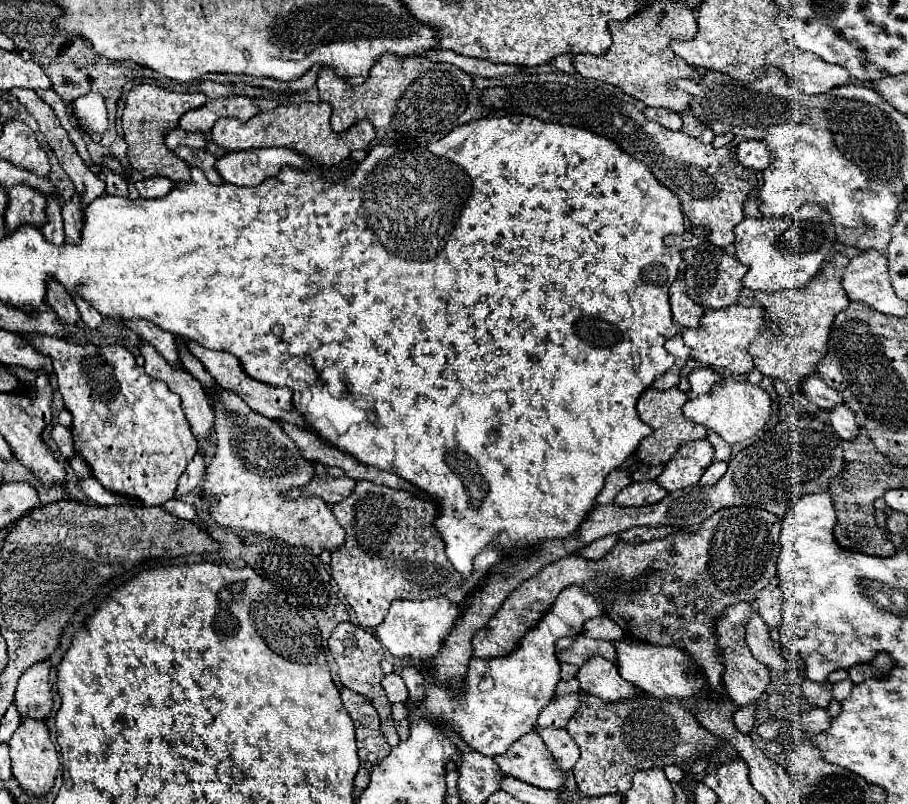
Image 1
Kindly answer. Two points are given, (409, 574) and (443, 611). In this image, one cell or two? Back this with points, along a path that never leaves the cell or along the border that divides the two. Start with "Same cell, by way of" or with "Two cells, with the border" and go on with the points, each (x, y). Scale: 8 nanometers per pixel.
Two cells, with the border (376, 629), (384, 621), (390, 604), (397, 599), (422, 601), (443, 596), (452, 604), (463, 606)

